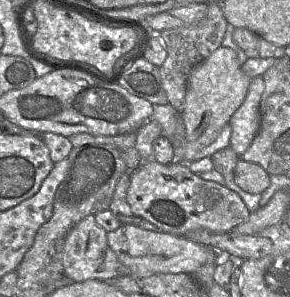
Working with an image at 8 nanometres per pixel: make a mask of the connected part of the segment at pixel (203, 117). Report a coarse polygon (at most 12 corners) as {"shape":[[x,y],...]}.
{"shape":[[219,47],[188,76],[185,139],[210,145],[251,79]]}

